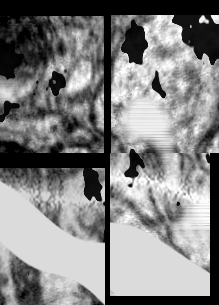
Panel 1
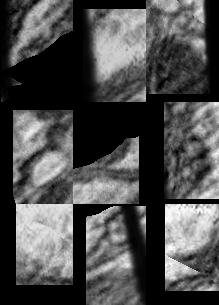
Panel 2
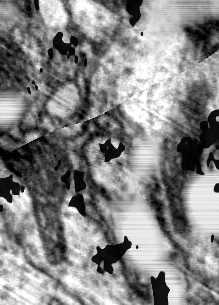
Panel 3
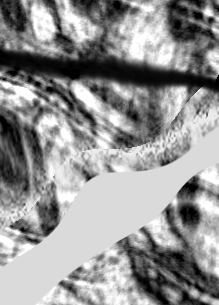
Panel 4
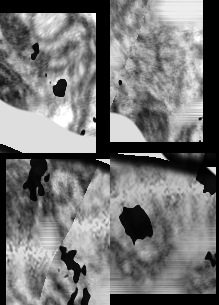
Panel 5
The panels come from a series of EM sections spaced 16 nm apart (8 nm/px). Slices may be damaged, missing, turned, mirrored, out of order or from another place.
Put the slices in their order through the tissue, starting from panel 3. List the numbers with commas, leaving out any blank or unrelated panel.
3, 4, 2, 5, 1

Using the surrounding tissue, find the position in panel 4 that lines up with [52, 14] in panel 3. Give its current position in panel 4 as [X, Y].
[43, 28]

